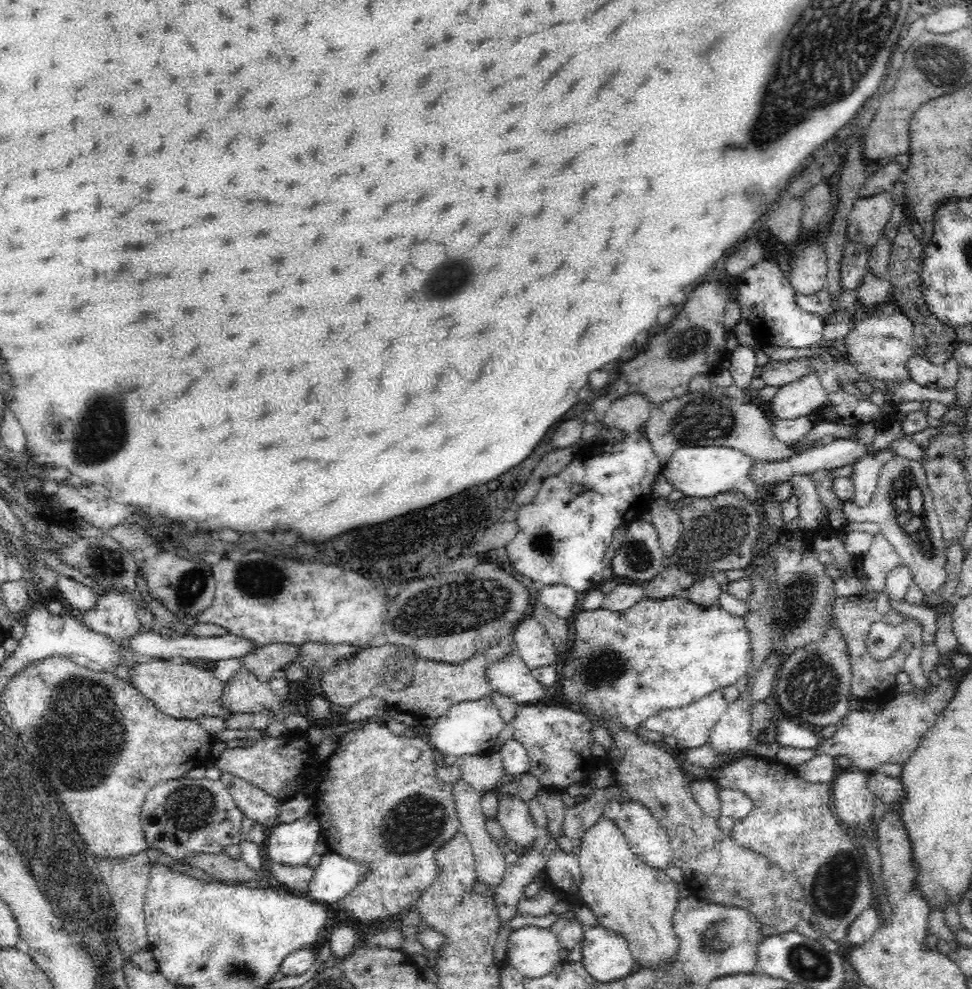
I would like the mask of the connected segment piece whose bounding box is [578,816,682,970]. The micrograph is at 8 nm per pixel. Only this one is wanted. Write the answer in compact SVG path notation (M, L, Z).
M600 816L596 824L582 834L578 858L582 868L582 902L594 912L598 924L628 940L636 968L642 970L668 964L680 944L672 924L676 906L682 900L678 894L678 882L672 882L666 876L666 870L642 862L632 852L620 826L606 816Z

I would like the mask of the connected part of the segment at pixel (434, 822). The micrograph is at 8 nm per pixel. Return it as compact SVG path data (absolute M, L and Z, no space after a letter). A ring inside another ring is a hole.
M368 720L360 730L348 732L338 740L338 748L318 772L312 812L320 822L320 832L328 846L328 852L340 854L348 860L358 860L368 866L364 880L360 880L360 884L356 884L356 888L338 902L338 908L352 912L362 922L362 926L384 924L386 928L388 924L398 920L400 914L414 910L420 896L436 880L436 852L462 830L462 822L456 810L454 784L440 784L436 780L438 766L440 754L428 740L396 736L388 730L386 724ZM404 748L420 750L420 760L414 764L406 762L402 758Z

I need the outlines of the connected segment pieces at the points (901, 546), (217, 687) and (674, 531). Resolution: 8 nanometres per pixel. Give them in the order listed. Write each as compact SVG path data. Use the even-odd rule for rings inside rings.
M896 456L888 460L878 476L878 488L872 502L858 510L854 504L844 506L844 516L850 524L872 522L882 528L882 536L890 540L890 546L902 558L902 562L912 570L914 584L920 586L924 596L936 596L946 582L948 548L944 546L942 526L936 516L934 498L928 488L928 478L922 462L910 460L906 456Z
M154 658L142 660L130 670L130 682L140 690L140 694L144 694L150 702L154 702L160 712L176 720L184 718L198 720L208 716L208 718L222 718L224 722L236 714L220 704L222 680L214 672L192 666L190 662L174 664L172 660L154 660Z
M658 498L650 504L650 514L652 514L652 524L654 524L658 538L660 538L662 554L664 554L666 564L668 564L668 560L678 550L678 542L680 542L680 536L684 530L682 520L680 520L678 512L662 498Z

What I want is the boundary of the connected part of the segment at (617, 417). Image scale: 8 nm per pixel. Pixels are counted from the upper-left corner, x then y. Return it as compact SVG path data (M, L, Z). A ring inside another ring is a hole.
M632 392L626 396L620 396L612 402L612 406L606 410L602 418L604 428L618 428L624 434L632 434L636 430L644 430L644 424L650 418L650 412L654 410L648 396Z

